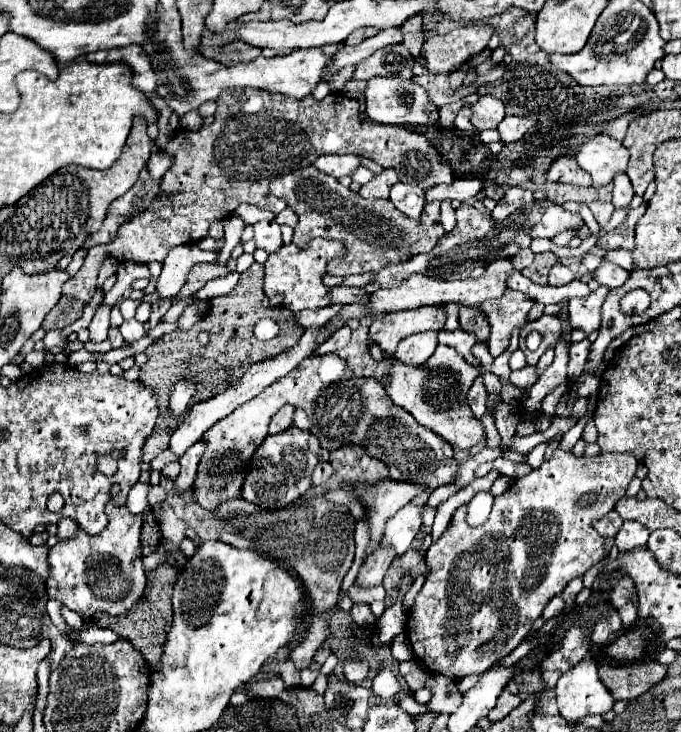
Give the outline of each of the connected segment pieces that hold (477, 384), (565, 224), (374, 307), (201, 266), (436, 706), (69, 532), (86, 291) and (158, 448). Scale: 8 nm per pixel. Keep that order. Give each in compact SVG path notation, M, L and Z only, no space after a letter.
M476 377L476 381L472 383L472 387L468 391L468 405L478 419L484 415L484 411L486 411L486 387L484 387L482 377Z
M542 203L546 205L546 225L536 225L530 229L530 237L536 239L536 237L546 237L546 239L552 239L554 235L566 231L566 229L580 229L584 223L582 223L582 217L580 215L574 215L574 213L568 213L562 205L558 203Z
M498 259L492 261L486 267L486 273L478 279L474 277L466 277L460 281L442 281L442 279L434 279L434 277L426 277L426 275L412 275L410 279L406 279L404 283L396 285L396 287L386 287L386 289L378 289L374 291L370 303L364 305L344 305L342 311L338 313L338 317L334 317L328 327L332 327L330 331L324 331L322 337L330 337L330 333L336 327L346 325L350 319L366 319L370 315L380 315L380 313L388 313L388 311L400 311L400 309L414 309L414 307L422 307L422 305L446 305L446 303L456 303L456 305L480 305L486 299L500 299L506 291L506 279L512 273L512 263L510 259Z
M198 263L194 265L194 269L188 273L188 281L186 285L182 287L180 295L178 297L188 297L192 293L196 293L202 285L206 285L210 279L216 279L216 277L222 277L228 273L228 267L222 267L222 265L214 265L214 263Z
M430 675L426 687L434 693L432 701L428 703L428 707L434 715L438 715L438 713L450 715L462 705L462 693L458 691L458 685L452 679L448 679L444 675Z
M60 519L58 523L58 539L70 539L78 533L78 525L72 519Z
M252 87L238 89L238 91L224 91L222 97L218 97L218 109L214 115L214 123L202 127L200 131L182 131L178 129L174 137L164 147L172 155L172 167L166 171L166 179L162 177L162 191L158 199L154 199L152 207L132 219L130 223L124 223L120 229L120 235L108 243L98 245L88 251L88 257L82 265L82 269L64 283L64 295L80 299L88 303L96 291L96 279L100 265L106 257L114 257L120 263L152 263L152 261L164 261L170 249L184 245L184 243L196 243L204 237L208 237L208 229L214 221L222 221L234 213L234 209L240 203L250 203L260 209L268 209L272 213L280 213L286 209L286 201L276 199L270 195L268 185L272 179L288 175L290 171L308 167L318 159L320 155L360 155L376 161L382 167L392 167L402 183L416 183L424 191L440 185L440 183L452 183L454 171L450 171L450 165L438 157L436 147L420 133L410 131L402 125L380 125L370 119L362 119L358 111L358 101L346 95L328 95L322 101L316 101L312 95L304 99L290 99L288 95L270 95L268 91L258 91Z
M158 425L142 449L141 461L150 463L156 455L166 449L172 433L158 433Z

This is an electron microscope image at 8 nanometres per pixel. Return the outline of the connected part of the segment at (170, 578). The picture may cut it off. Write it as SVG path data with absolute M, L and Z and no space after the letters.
M162 563L156 567L156 571L150 573L152 577L166 577L166 587L164 583L158 583L158 579L150 579L150 587L146 587L146 591L150 591L150 615L142 615L142 619L136 617L110 617L110 615L94 615L92 623L104 629L112 629L114 633L118 633L120 637L128 639L150 665L156 665L160 661L162 655L162 645L166 641L166 627L172 623L172 587L178 581L180 575L180 567L176 563Z

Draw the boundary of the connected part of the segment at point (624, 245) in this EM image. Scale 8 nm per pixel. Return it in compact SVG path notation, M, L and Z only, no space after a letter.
M644 203L636 209L630 209L626 221L620 227L616 227L610 233L604 233L600 237L598 247L606 249L606 251L610 251L610 249L628 249L628 251L632 251L634 249L634 227L636 227L636 223L638 223L638 219L644 211L646 211Z

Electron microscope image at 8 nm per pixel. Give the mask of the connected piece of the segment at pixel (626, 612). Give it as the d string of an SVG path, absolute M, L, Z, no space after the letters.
M628 603L626 607L620 607L618 609L618 615L620 615L620 619L622 619L622 623L624 623L624 627L630 627L634 621L636 621L636 607L632 605L632 603Z

